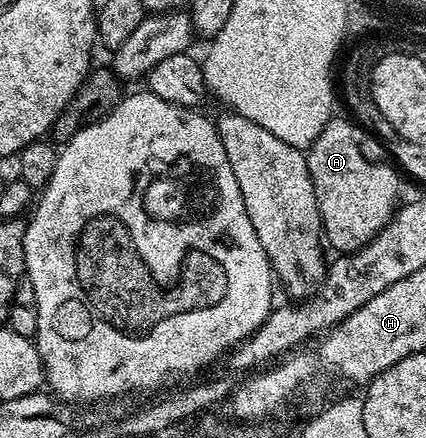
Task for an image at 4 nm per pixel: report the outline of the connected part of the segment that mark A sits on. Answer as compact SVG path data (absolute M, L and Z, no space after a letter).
M334 116L328 121L326 128L322 128L318 140L314 140L314 144L308 147L306 157L310 168L310 180L314 184L314 196L320 209L323 237L327 245L332 245L336 252L351 252L361 250L396 213L396 197L400 194L401 175L395 165L387 166L384 162L375 162L374 159L368 158L363 144L360 143L361 127L351 117L343 117Z

